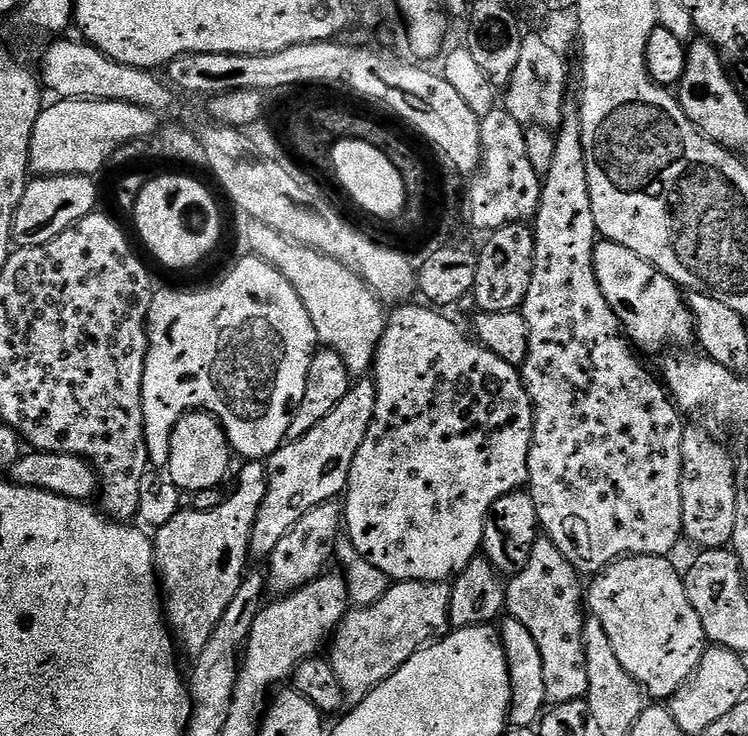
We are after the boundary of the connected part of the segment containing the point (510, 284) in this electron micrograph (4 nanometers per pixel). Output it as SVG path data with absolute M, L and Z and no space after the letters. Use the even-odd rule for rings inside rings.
M527 223L508 224L498 228L487 237L484 249L479 249L476 258L476 273L472 293L477 299L477 309L480 312L514 312L523 305L526 294L530 290L530 278L534 274L534 242L535 231Z

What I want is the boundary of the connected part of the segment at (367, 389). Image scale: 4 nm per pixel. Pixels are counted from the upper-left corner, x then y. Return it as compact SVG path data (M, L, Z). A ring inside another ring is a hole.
M368 378L357 379L349 387L346 398L342 398L342 402L338 402L338 406L334 406L314 430L297 440L288 440L268 457L268 489L252 531L250 552L253 557L267 558L304 514L345 495L350 466L354 466L354 454L358 454L358 446L362 446L362 438L366 438L366 430L370 430L374 418L375 401L375 383Z

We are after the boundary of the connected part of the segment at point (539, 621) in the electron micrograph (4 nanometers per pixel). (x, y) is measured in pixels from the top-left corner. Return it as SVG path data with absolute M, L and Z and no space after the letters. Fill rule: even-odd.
M537 535L534 550L530 554L530 562L507 581L504 594L504 606L507 615L513 620L522 622L538 645L538 654L542 654L542 678L546 681L545 705L574 702L587 697L590 678L586 674L586 638L584 637L584 622L586 619L586 588L582 583L581 573L554 546L554 542L547 536Z

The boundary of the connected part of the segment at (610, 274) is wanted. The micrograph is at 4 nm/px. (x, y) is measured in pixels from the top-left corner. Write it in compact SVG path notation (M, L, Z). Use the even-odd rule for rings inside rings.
M601 239L594 250L594 270L598 274L598 286L602 286L602 294L606 294L606 302L610 302L627 339L637 349L656 352L659 348L688 346L695 341L696 323L685 293L680 285L662 274L662 270L646 262L646 258L638 258L638 254L626 250L626 246Z

